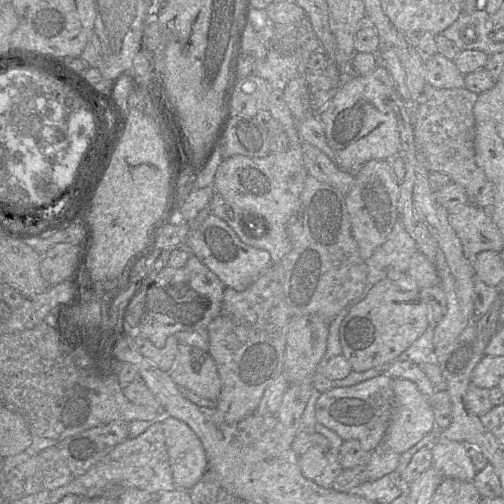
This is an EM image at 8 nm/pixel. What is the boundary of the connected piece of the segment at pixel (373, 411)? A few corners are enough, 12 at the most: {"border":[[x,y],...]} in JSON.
{"border":[[387,374],[321,393],[317,422],[365,451],[394,412]]}

